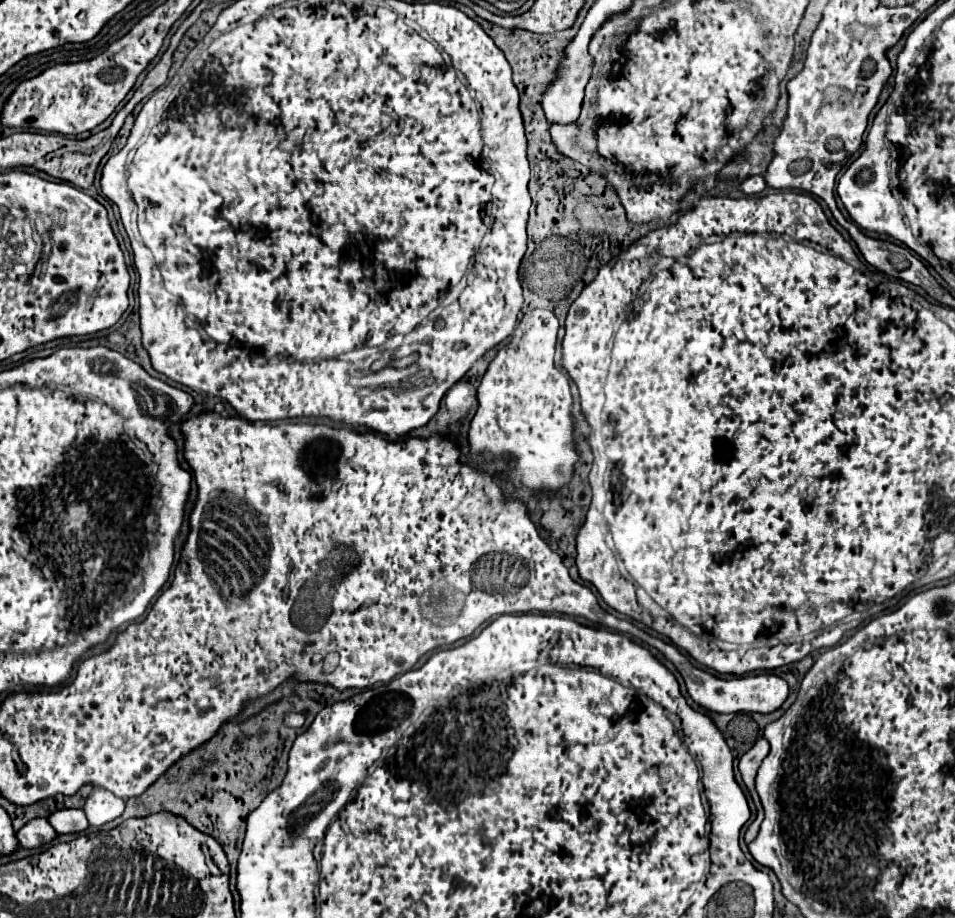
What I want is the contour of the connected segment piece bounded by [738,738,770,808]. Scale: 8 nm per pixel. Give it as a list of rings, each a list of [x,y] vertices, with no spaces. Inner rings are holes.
[[[760,738],[760,740],[740,758],[740,764],[738,764],[740,774],[742,774],[742,780],[744,780],[744,784],[748,786],[756,808],[762,808],[762,806],[760,806],[760,798],[758,798],[758,792],[756,792],[756,786],[754,786],[756,782],[754,782],[754,780],[756,780],[756,772],[758,772],[760,764],[762,764],[762,760],[768,756],[768,752],[770,752],[768,740],[766,740],[766,738]]]

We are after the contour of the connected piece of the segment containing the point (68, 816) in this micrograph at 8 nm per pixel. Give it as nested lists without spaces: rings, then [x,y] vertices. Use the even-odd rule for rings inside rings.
[[[62,808],[56,810],[48,816],[48,822],[52,824],[52,828],[58,834],[68,834],[68,832],[80,832],[84,828],[88,828],[88,820],[84,816],[84,810],[76,810],[76,808]]]

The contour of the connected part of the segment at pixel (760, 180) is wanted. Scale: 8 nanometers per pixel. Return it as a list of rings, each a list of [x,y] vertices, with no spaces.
[[[750,176],[750,178],[746,178],[744,182],[742,182],[742,192],[744,194],[758,194],[758,192],[762,192],[764,188],[766,188],[766,180],[764,180],[764,176]]]

